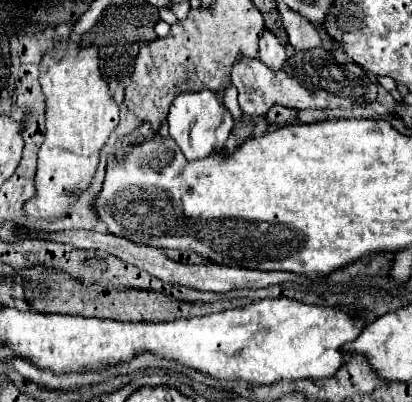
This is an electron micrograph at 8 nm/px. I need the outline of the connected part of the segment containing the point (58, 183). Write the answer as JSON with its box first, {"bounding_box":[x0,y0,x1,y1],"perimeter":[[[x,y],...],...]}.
{"bounding_box":[26,40,118,218],"perimeter":[[[60,40],[50,48],[40,62],[40,84],[46,96],[46,140],[38,152],[38,172],[36,172],[36,196],[26,202],[26,214],[32,218],[58,218],[76,202],[78,194],[88,188],[96,168],[100,150],[106,138],[118,126],[118,104],[110,96],[108,84],[102,78],[98,62],[98,46],[72,44]]]}

